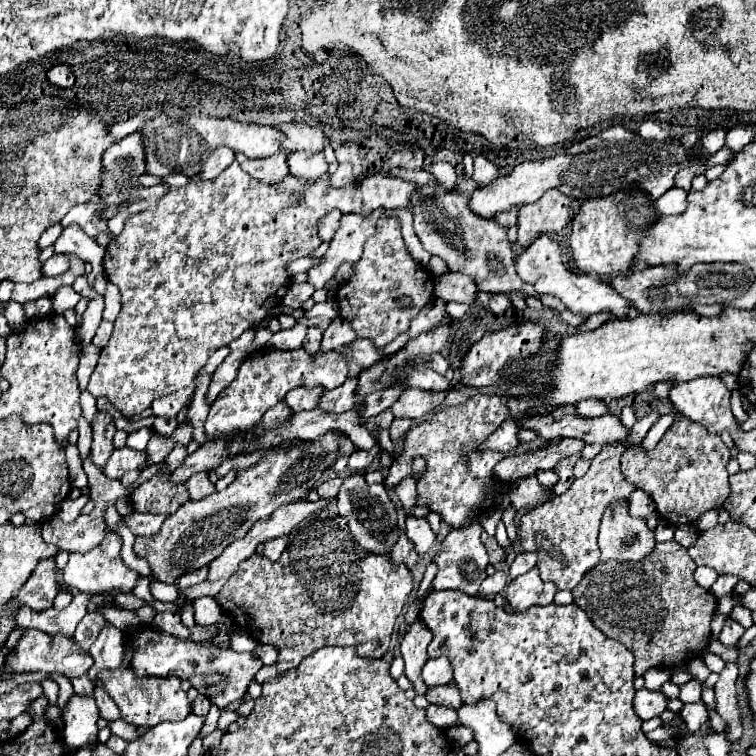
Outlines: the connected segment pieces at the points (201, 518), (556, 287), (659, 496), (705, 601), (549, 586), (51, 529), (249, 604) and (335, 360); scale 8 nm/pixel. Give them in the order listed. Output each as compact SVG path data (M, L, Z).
M326 431L318 439L300 441L288 451L270 451L264 461L238 473L224 491L216 491L200 501L184 503L176 513L166 517L156 535L136 537L134 553L150 563L152 577L162 583L176 583L182 573L208 565L230 543L246 537L256 521L270 519L280 505L306 499L308 493L322 481L326 471L336 463L340 439L342 431Z
M540 235L524 253L516 259L516 271L522 281L532 283L538 293L548 293L558 297L562 303L568 305L572 313L598 313L598 311L612 311L614 317L628 317L630 303L620 297L610 285L598 281L598 275L586 275L586 273L574 273L570 271L562 261L562 249L558 241L554 241L550 235Z
M678 415L654 449L628 447L624 451L622 473L630 483L650 493L662 519L672 525L692 525L706 509L720 507L730 495L726 473L728 459L730 449L722 443L720 435Z
M676 541L656 543L654 551L642 561L600 561L594 565L572 589L574 605L578 605L606 637L620 641L634 653L636 675L642 675L650 667L684 667L708 647L710 621L716 607L716 597L694 581L694 571L696 563L690 559L686 547Z
M538 569L516 577L506 587L506 599L514 611L526 611L532 605L550 605L554 601L558 587L554 583L544 583Z
M94 509L90 515L80 515L72 523L60 521L56 515L42 523L42 537L46 543L56 545L60 551L86 553L94 549L106 535L106 523L102 509Z
M334 501L322 511L306 517L290 531L290 543L278 561L252 555L242 561L238 571L226 581L218 597L218 605L232 617L240 633L256 637L260 643L278 645L278 671L296 669L314 649L326 645L354 647L360 657L382 657L388 649L392 627L412 591L412 573L404 563L392 563L390 555L366 553L352 537L348 521L338 515Z
M274 347L258 349L244 359L238 377L224 391L220 391L218 399L210 407L208 419L204 423L204 433L208 439L214 439L224 433L230 435L242 429L250 429L262 419L262 415L270 407L280 403L290 389L322 387L326 393L334 387L340 387L346 379L348 379L348 359L338 351L318 351L314 355L308 355L304 349L296 351L282 351Z

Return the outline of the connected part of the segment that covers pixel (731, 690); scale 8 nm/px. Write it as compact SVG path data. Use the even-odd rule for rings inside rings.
M726 663L722 669L714 691L716 691L716 713L722 715L722 719L728 721L728 731L726 737L732 741L732 745L738 743L742 735L742 711L738 707L738 691L736 691L736 681L738 681L738 665L736 663Z

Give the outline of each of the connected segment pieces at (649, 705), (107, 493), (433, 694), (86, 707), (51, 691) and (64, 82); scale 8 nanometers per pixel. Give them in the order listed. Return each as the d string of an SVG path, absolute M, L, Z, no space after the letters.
M638 689L634 697L634 711L638 713L640 719L652 719L658 717L666 709L666 697L660 691L650 691L650 689Z
M90 455L84 459L84 471L88 475L90 499L116 499L118 501L120 497L128 495L128 489L122 487L120 481L104 477L104 473L94 465Z
M448 685L428 687L426 697L428 697L430 703L438 703L438 705L454 705L454 709L458 709L458 705L462 703L458 689L456 689L456 687L448 687Z
M72 695L62 711L64 719L64 743L80 749L92 737L98 735L96 721L100 717L98 705L92 695Z
M44 680L41 682L44 690L44 695L49 700L49 703L55 705L58 699L59 686L55 681Z
M60 63L60 65L54 65L50 71L48 71L48 79L52 85L58 85L58 87L72 87L74 85L74 73L70 71L68 65Z

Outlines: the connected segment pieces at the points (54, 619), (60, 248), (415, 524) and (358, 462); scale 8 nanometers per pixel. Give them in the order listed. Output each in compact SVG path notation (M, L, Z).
M76 593L72 603L58 611L54 607L44 609L44 611L34 611L30 607L22 609L18 613L18 625L24 629L40 629L44 633L66 633L72 635L84 613L88 611L90 605L90 593Z
M76 223L68 225L62 235L56 241L56 253L74 253L82 261L88 261L92 265L92 273L102 273L102 257L104 257L104 247L100 247L90 235L84 233L84 229Z
M406 517L406 535L414 541L416 549L420 555L424 555L436 541L436 535L432 533L430 525L426 519L416 519L416 517Z
M376 443L374 449L370 449L370 451L362 451L360 449L360 451L352 453L350 461L348 461L348 469L350 471L366 471L370 467L370 463L374 461L374 457L378 455L378 451L380 451L380 445Z

